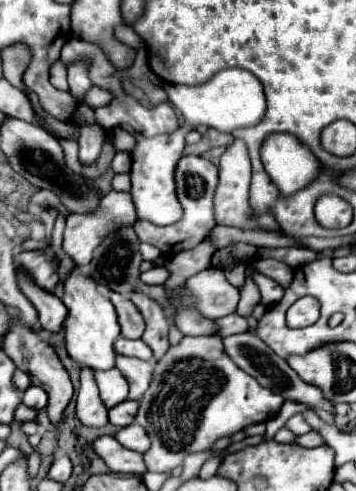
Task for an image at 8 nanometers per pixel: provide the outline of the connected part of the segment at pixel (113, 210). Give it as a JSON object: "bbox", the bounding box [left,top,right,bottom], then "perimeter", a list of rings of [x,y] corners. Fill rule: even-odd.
{"bbox":[62,192,138,266],"perimeter":[[[110,192],[108,196],[104,196],[100,200],[100,204],[94,212],[90,212],[90,214],[70,214],[68,216],[62,248],[78,266],[86,266],[92,260],[94,248],[98,248],[98,244],[102,244],[102,240],[106,238],[106,232],[110,232],[110,228],[120,228],[122,224],[134,224],[136,218],[138,216],[136,216],[130,194],[128,192]]]}

